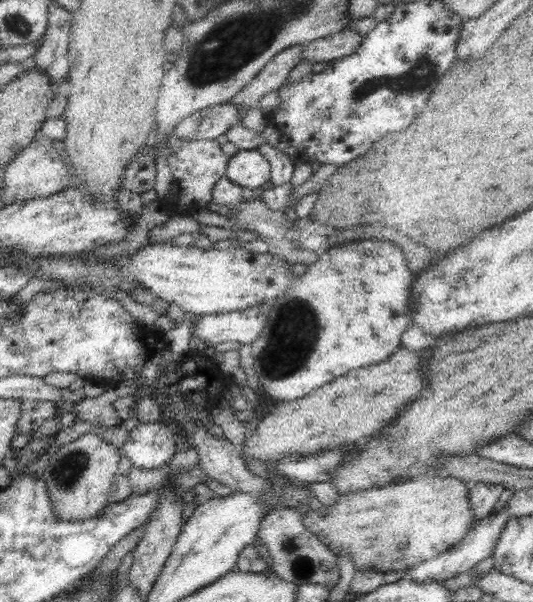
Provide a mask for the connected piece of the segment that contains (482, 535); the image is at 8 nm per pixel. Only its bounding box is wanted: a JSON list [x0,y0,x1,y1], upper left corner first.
[402,506,510,584]

